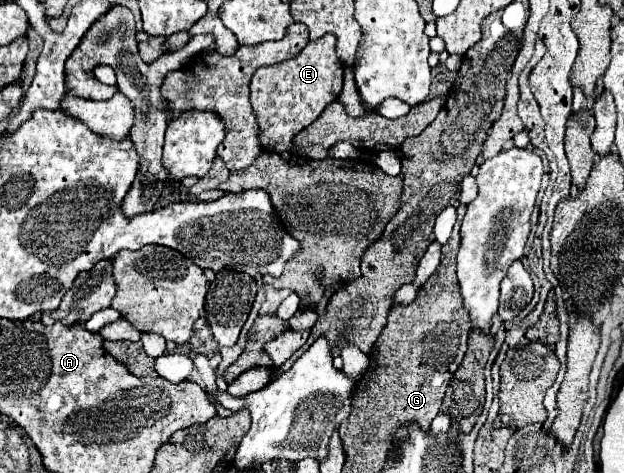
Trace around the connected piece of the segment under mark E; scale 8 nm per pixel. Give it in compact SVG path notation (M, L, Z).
M324 35L308 45L292 59L260 67L250 83L250 103L258 121L258 141L264 151L294 151L292 139L310 123L314 123L326 105L342 91L344 63L336 55L336 37Z

